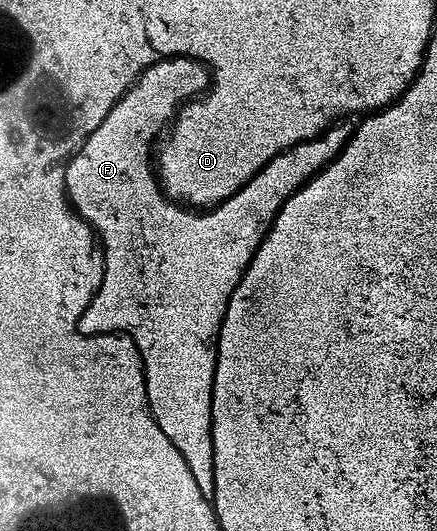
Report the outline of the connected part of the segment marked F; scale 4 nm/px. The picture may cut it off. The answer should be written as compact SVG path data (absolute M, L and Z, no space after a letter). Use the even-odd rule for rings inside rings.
M170 56L168 59L158 60L138 75L137 81L122 95L120 101L109 110L108 117L98 120L98 135L94 135L94 138L90 139L82 154L78 159L75 159L73 167L70 167L69 173L70 191L74 196L74 200L70 203L71 206L78 209L84 203L98 203L96 239L108 241L108 262L110 263L108 285L102 287L102 294L94 298L93 306L89 308L89 311L86 311L86 319L82 319L82 327L126 327L126 331L134 331L134 335L138 335L138 343L142 343L142 355L148 357L150 399L156 401L156 411L153 414L158 415L158 423L165 425L166 432L172 433L175 445L182 447L180 457L184 457L184 461L192 473L192 481L196 481L196 485L200 485L200 493L204 493L206 499L212 497L212 461L214 460L210 431L206 430L206 425L210 423L210 415L206 413L206 393L210 391L210 367L214 367L214 347L210 347L210 339L214 339L214 327L218 327L218 315L222 315L222 303L226 303L226 295L230 295L230 287L236 286L242 280L246 266L252 261L256 249L262 243L262 238L266 235L267 229L270 228L270 222L275 219L275 215L283 207L284 201L342 151L343 145L350 140L355 128L355 124L351 120L339 120L318 137L306 142L298 142L296 145L290 146L288 150L281 151L272 161L268 161L267 165L262 166L260 172L254 174L239 191L232 193L232 197L228 197L217 207L202 209L197 215L190 215L170 206L170 203L166 203L165 199L162 199L162 196L158 193L158 189L154 185L156 180L151 179L150 171L147 171L147 143L150 143L150 138L153 138L154 131L165 128L175 118L182 103L203 94L209 88L209 84L209 68L198 59L186 56ZM174 347L194 347L194 351L174 351Z

